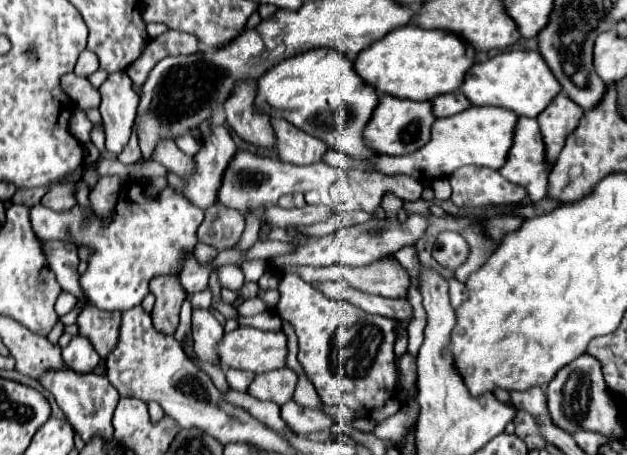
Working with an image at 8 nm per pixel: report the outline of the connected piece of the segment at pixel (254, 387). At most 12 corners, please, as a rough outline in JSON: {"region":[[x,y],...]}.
{"region":[[283,367],[255,375],[247,393],[283,405],[293,399],[297,375]]}

